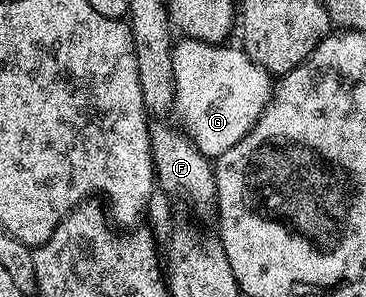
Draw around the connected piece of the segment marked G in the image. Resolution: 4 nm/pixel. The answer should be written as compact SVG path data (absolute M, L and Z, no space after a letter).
M182 37L173 48L173 83L175 84L175 114L178 114L180 125L186 134L193 139L193 142L201 151L211 160L216 160L219 156L223 156L223 152L227 152L227 148L231 148L234 144L239 144L239 140L243 140L243 136L247 136L247 132L251 132L251 128L255 128L255 124L259 120L259 116L264 112L273 97L274 79L261 67L258 62L251 60L244 52L244 49L238 48L236 45L230 44L214 44L212 42L200 42L198 38Z

